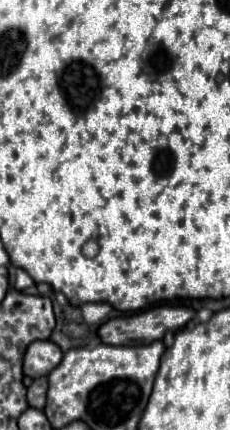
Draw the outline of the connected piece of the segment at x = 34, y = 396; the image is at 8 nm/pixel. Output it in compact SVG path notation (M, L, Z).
M37 377L33 379L31 387L27 389L27 401L35 409L45 407L45 397L47 397L47 377Z

